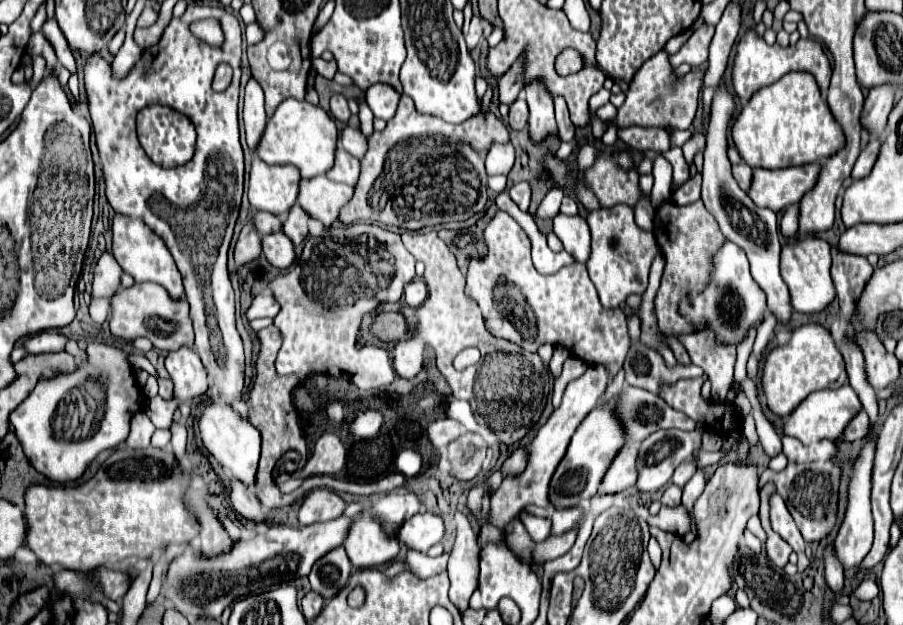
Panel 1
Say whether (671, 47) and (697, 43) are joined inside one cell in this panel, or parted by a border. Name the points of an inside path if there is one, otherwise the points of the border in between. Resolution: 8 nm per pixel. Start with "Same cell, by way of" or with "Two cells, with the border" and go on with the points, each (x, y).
Two cells, with the border (669, 55), (676, 54), (682, 48), (682, 44), (694, 34), (694, 31)

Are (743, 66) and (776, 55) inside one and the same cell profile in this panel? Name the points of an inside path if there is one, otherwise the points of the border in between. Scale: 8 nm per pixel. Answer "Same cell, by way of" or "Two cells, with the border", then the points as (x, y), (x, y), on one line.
Same cell, by way of (744, 55), (760, 59)

